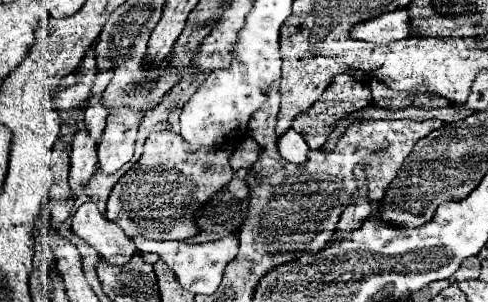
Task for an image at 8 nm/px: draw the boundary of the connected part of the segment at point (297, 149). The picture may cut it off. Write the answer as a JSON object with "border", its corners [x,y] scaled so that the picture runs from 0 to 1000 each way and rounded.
{"border":[[[592,427],[588,447],[576,454],[576,460],[568,467],[568,480],[572,480],[572,507],[576,507],[576,520],[588,526],[592,540],[605,540],[605,546],[629,540],[629,526],[633,526],[633,520],[629,520],[629,507],[633,507],[633,480],[625,474],[625,460],[621,460],[609,434]]]}

